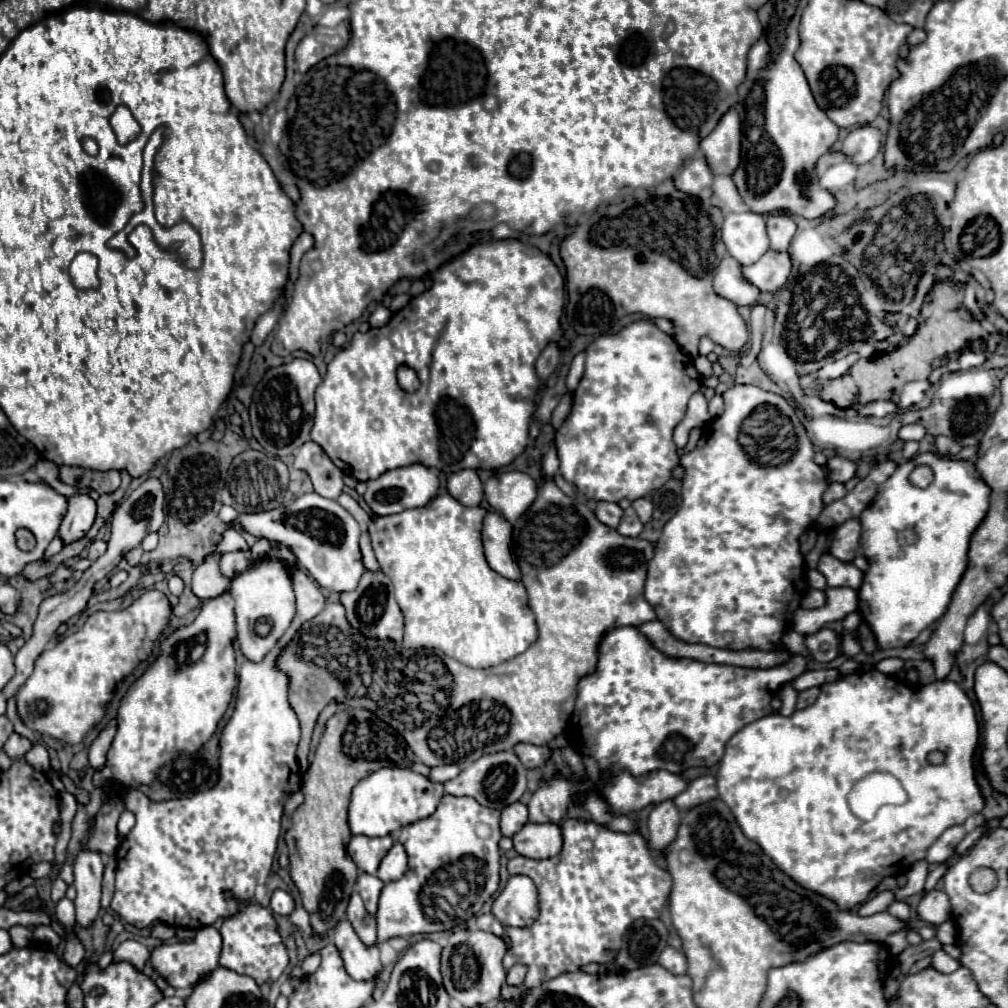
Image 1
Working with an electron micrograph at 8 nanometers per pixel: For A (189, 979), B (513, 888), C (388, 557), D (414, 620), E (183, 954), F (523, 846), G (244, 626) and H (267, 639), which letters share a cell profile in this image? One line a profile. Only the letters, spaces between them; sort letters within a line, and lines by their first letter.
A E
B
C D
F
G H

